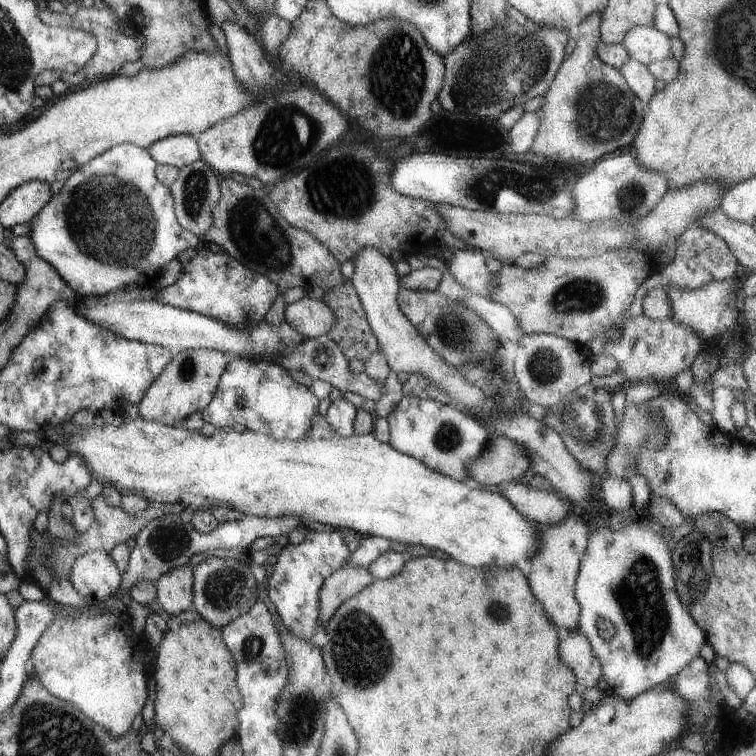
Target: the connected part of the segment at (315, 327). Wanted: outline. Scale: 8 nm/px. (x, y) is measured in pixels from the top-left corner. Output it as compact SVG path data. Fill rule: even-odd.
M306 294L296 302L286 304L283 321L297 330L304 339L325 335L333 326L333 312L321 299L309 298Z

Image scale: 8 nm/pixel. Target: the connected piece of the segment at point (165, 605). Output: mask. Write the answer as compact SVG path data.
M190 565L172 568L155 580L155 602L167 616L188 610L192 603L192 572Z

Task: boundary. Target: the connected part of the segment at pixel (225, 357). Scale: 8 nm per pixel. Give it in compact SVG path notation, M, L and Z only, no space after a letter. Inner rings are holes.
M187 349L172 355L171 360L136 404L138 416L146 421L157 421L163 425L179 427L187 416L193 412L201 412L209 404L219 377L232 358L229 354L211 349Z

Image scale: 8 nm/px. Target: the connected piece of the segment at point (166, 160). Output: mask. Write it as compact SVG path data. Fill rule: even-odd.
M169 135L153 142L147 148L155 164L181 168L200 158L200 152L194 136Z

